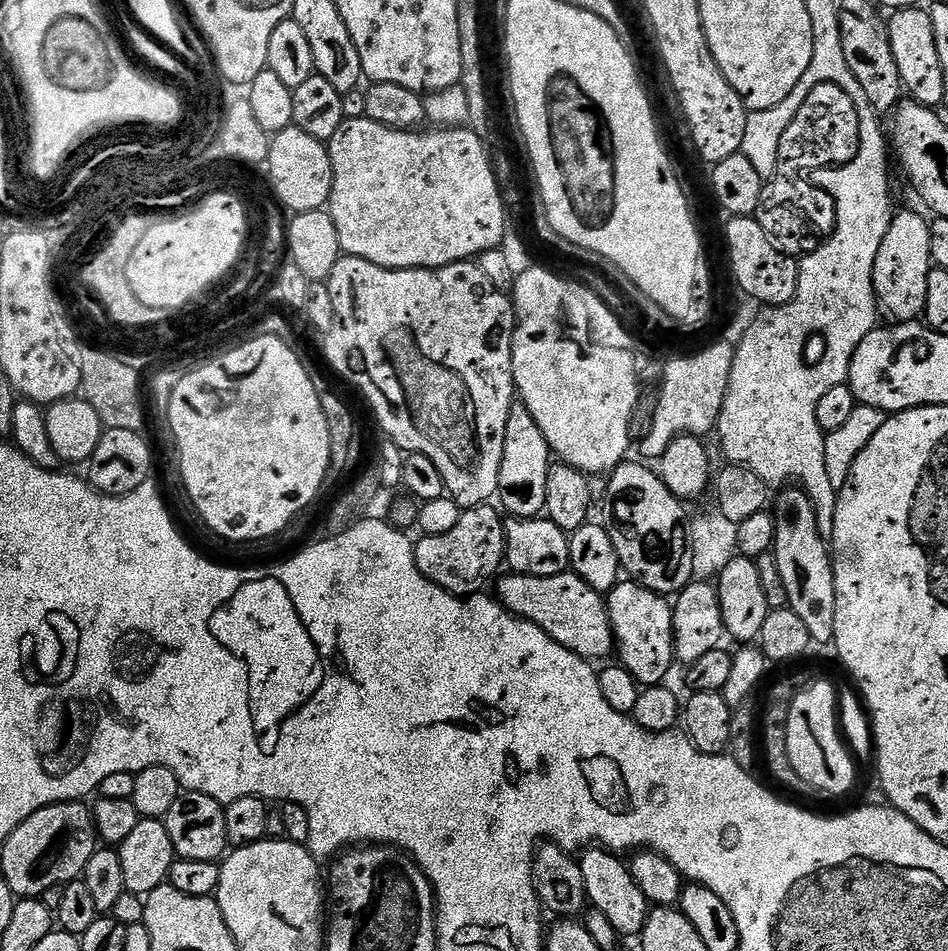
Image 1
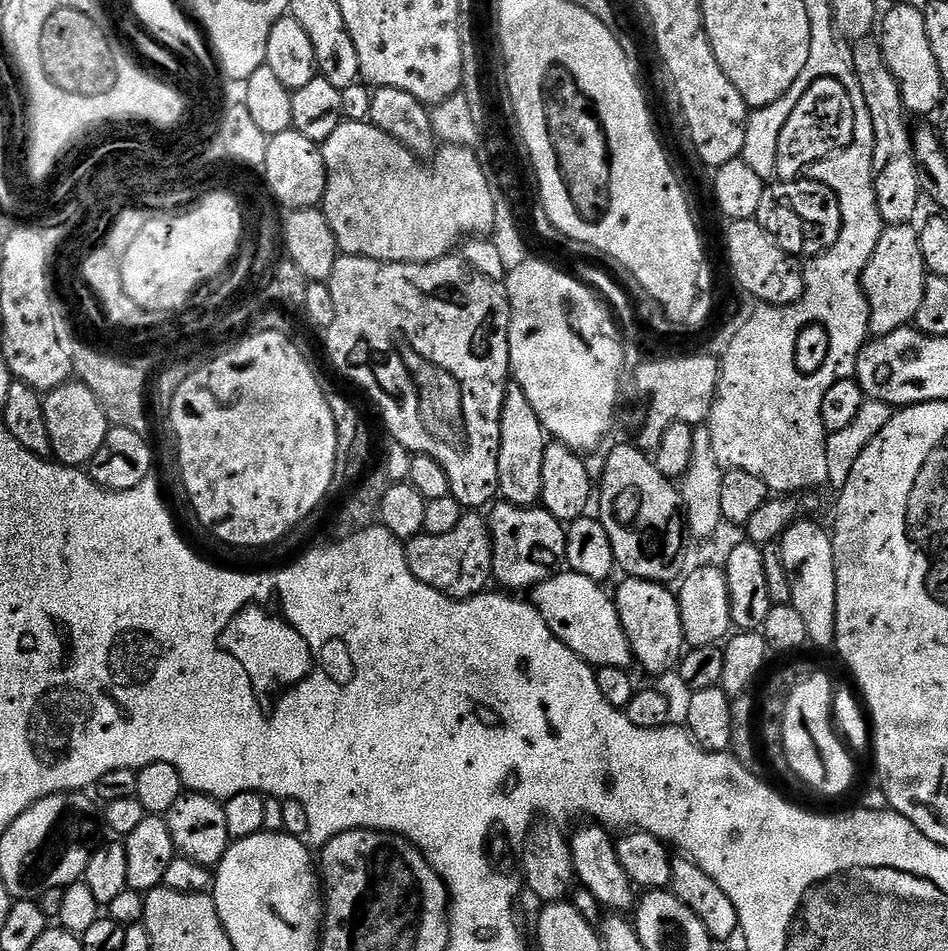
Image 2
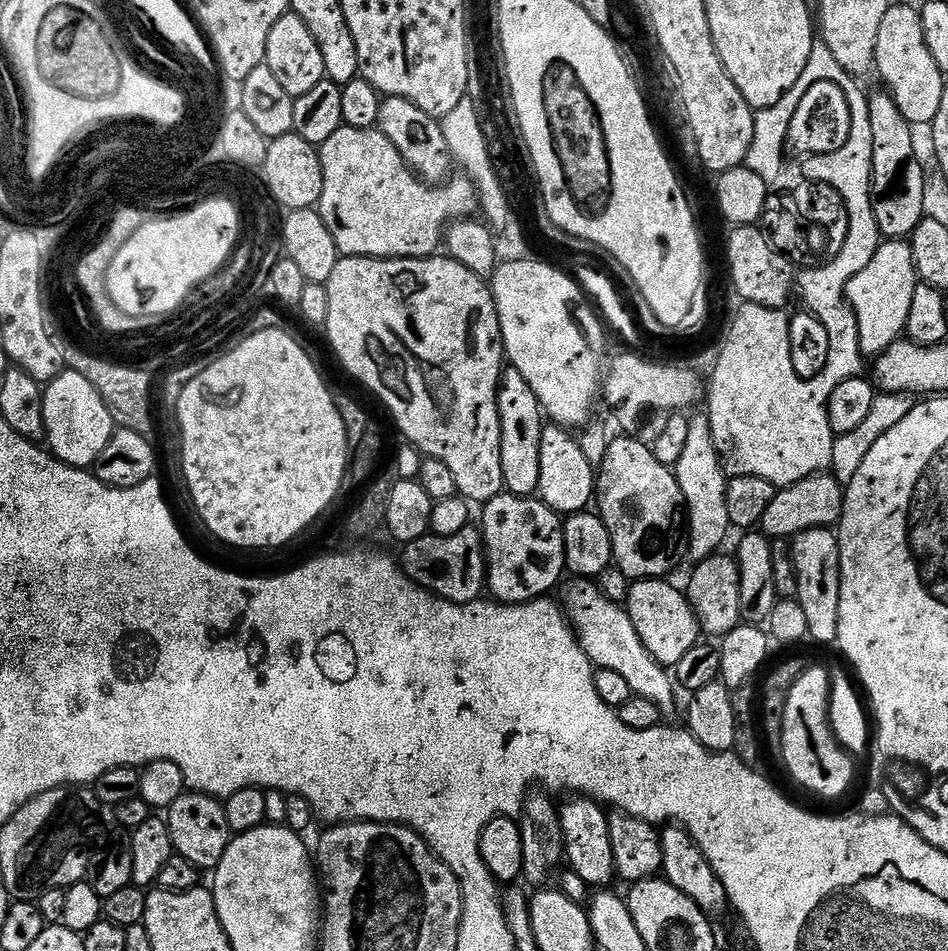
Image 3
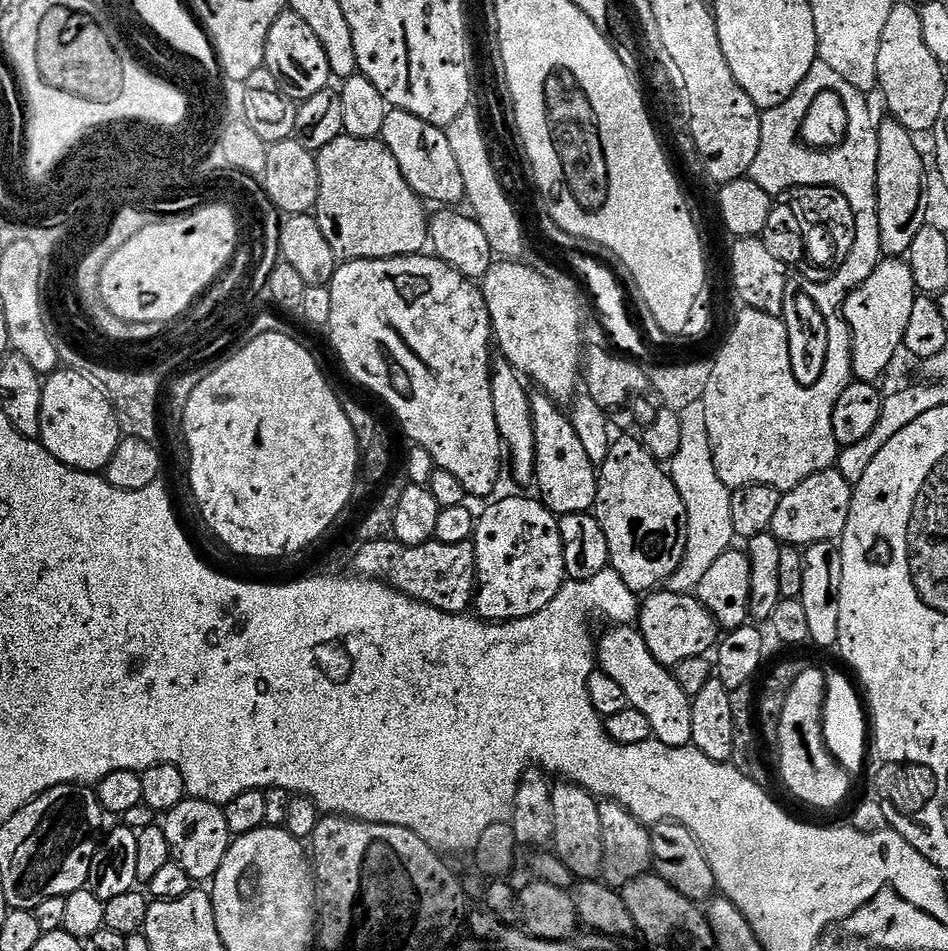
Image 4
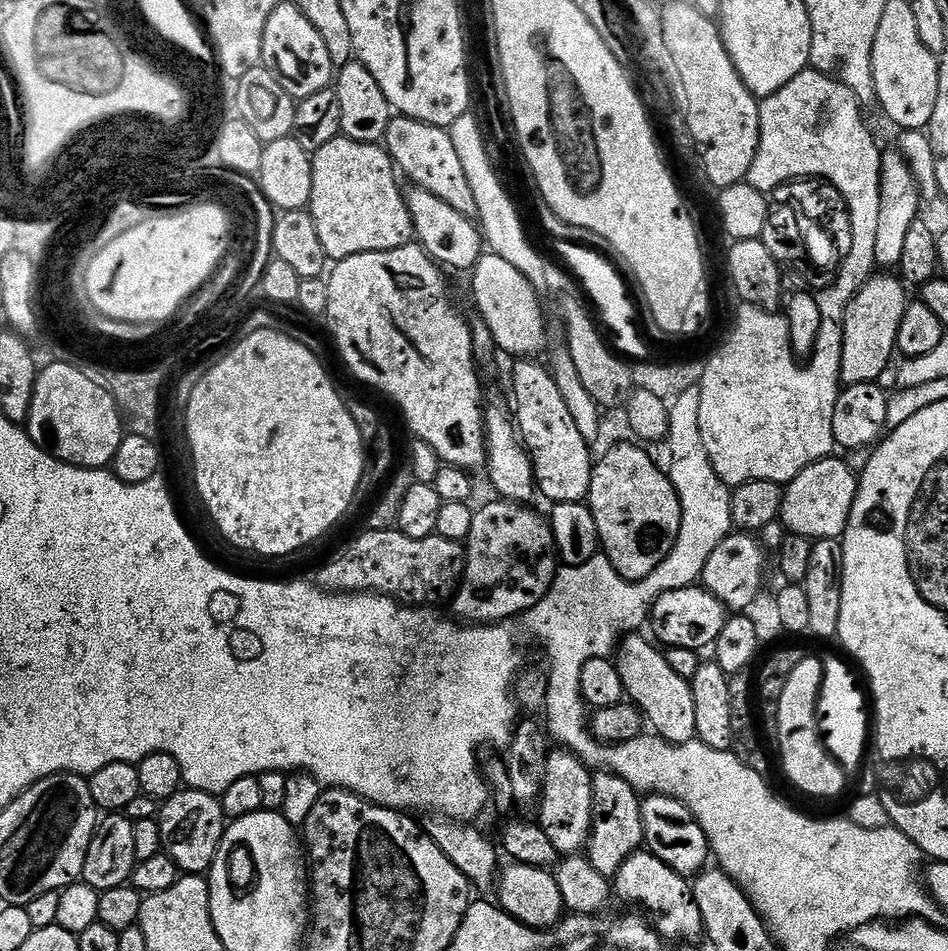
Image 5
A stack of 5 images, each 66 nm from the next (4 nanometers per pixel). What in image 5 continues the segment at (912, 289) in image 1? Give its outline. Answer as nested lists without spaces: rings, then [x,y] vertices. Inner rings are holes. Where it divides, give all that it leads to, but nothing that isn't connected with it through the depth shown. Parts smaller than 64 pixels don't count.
[[[876,274],[856,291],[856,296],[844,310],[840,378],[845,385],[877,383],[892,356],[897,355],[898,326],[902,326],[902,314],[906,314],[910,303],[907,290],[899,275]]]

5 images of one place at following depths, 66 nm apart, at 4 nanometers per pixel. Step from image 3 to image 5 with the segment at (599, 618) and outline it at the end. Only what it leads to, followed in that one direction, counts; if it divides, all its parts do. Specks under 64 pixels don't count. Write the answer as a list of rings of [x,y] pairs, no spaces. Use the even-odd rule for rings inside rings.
[[[629,634],[620,641],[614,653],[614,663],[618,674],[622,674],[622,686],[627,699],[640,709],[644,720],[650,728],[652,724],[659,739],[669,744],[685,744],[695,740],[698,721],[694,714],[692,685],[671,668],[667,655],[649,640],[644,634]]]

